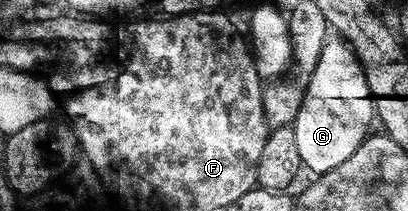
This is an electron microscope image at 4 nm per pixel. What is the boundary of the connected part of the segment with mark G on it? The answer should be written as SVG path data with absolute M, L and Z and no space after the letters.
M331 31L324 39L319 61L305 87L304 101L292 124L302 166L315 175L339 167L367 137L374 119L374 98L363 68L348 42Z

